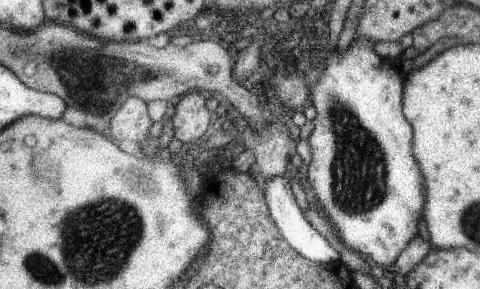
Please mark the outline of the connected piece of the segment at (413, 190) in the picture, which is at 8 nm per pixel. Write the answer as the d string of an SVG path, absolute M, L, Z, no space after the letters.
M360 37L353 40L345 52L339 53L336 48L326 55L325 68L319 75L318 81L309 90L309 104L313 105L317 110L316 117L313 119L315 127L309 135L309 143L312 151L312 162L308 165L308 180L314 187L317 198L322 203L323 215L334 224L334 232L340 234L342 242L351 250L360 252L364 256L370 256L376 264L380 266L390 267L395 260L399 258L399 254L408 246L410 239L418 235L418 219L423 214L424 203L426 203L426 192L424 188L424 178L422 172L414 160L412 154L412 125L403 113L403 88L405 78L398 70L392 68L390 59L382 60L374 51L374 42L368 37Z

